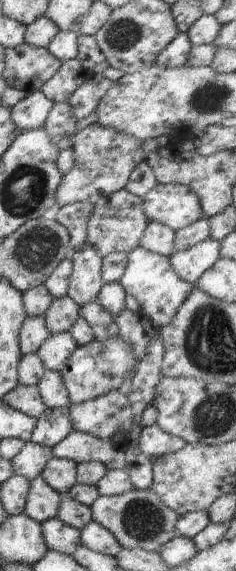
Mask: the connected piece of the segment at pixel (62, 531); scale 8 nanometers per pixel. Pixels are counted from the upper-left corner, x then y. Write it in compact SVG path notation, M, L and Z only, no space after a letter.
M57 516L42 522L44 542L49 550L71 555L80 548L80 531L64 524Z

